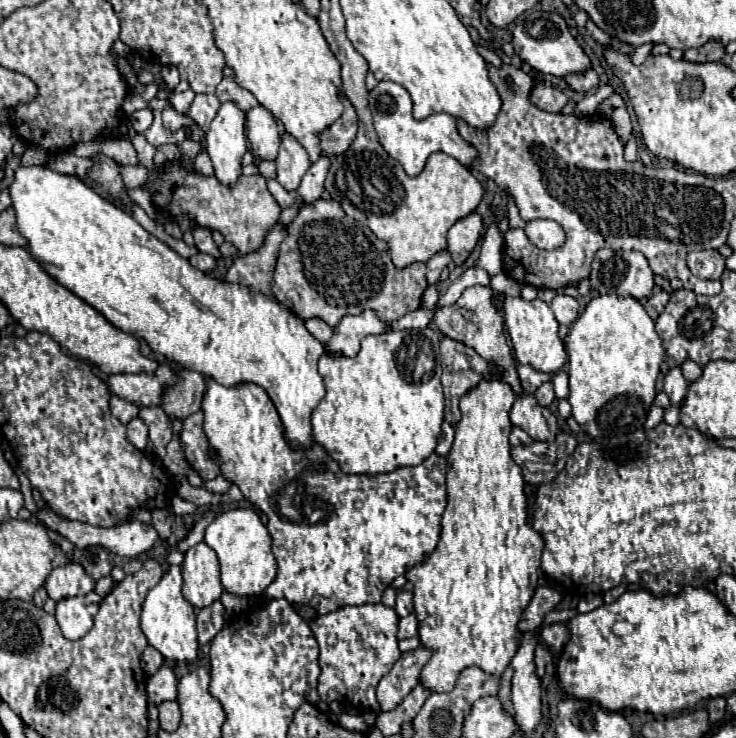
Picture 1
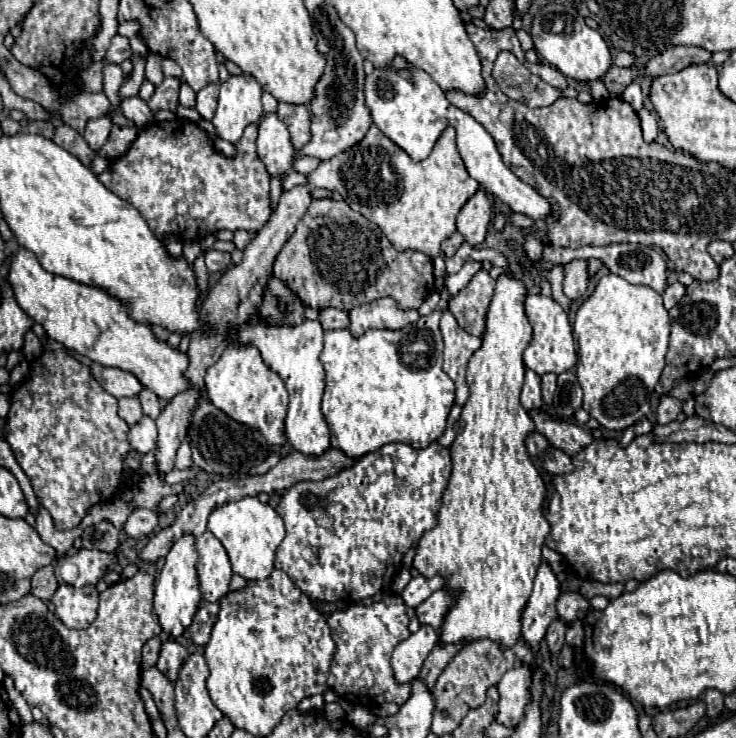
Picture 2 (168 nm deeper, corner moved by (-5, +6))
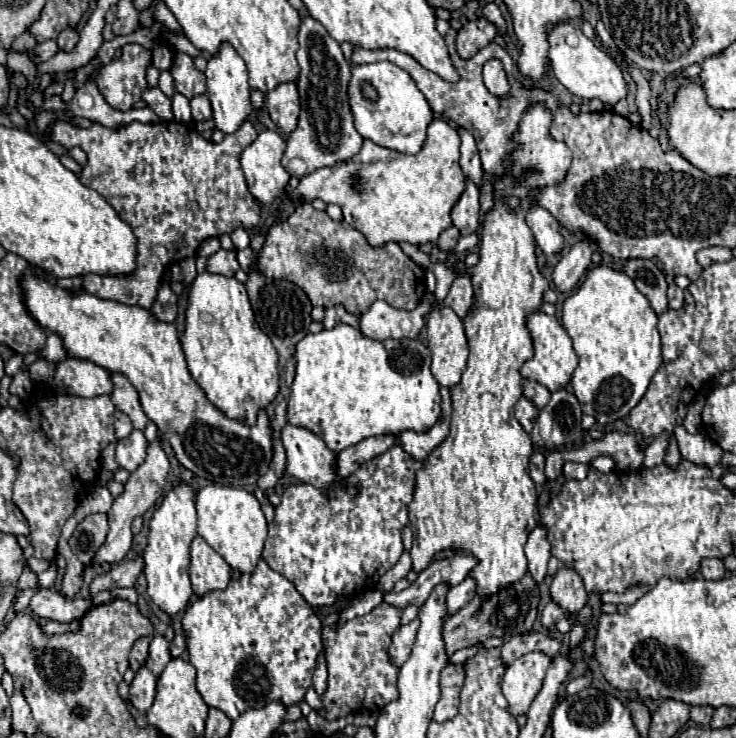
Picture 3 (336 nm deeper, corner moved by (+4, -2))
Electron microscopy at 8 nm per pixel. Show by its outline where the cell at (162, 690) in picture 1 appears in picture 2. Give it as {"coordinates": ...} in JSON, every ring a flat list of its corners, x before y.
{"coordinates":[[169,638,169,640,165,640,163,646,161,646,161,654,159,654,159,660,157,660,157,668,159,668,171,682,175,682,175,680,177,680,177,674,179,674,179,668,181,668,181,664,187,660,187,656,189,656,187,648,185,648,181,642]]}

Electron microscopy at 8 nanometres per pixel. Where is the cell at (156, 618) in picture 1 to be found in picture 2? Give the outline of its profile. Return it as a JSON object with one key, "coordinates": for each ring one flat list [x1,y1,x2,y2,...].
{"coordinates":[[185,534,167,552,165,566,163,566,163,570,161,570,161,574,159,574,157,582,155,582,155,612,159,616,161,628,173,638,181,636,183,630,189,628,189,624,191,624,191,620,193,620,193,616,195,616,195,612,199,608,199,602,201,602,195,564,197,564,195,536]]}

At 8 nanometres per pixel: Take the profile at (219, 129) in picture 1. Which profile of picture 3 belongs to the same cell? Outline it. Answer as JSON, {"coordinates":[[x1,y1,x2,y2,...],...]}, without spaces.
{"coordinates":[[222,44,220,52,214,58,210,58,204,74,206,74,208,98,210,98,210,104,212,104,216,130,220,130,222,134,234,134,254,112,252,102,250,102,250,86,248,86,246,64,230,44]]}

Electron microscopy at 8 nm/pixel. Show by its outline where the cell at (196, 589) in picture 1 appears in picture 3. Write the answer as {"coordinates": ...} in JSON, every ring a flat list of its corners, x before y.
{"coordinates":[[196,536,190,546,190,580,196,596,204,596,214,590,226,590,232,578,232,568,226,560,214,552,202,536]]}

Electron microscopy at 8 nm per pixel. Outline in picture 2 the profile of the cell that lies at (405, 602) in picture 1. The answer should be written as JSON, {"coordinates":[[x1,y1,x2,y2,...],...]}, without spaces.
{"coordinates":[[415,576,411,578,411,582,405,586,403,590,403,600,407,606,417,608,423,600,427,600,435,590,445,586,445,578,443,576,433,576,433,578,425,578,425,576]]}

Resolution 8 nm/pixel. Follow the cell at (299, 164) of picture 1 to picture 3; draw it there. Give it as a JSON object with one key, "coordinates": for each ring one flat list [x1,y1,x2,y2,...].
{"coordinates":[[294,82,280,84,278,88,274,88,274,92,268,92,266,108,270,112,272,122,282,130,282,134,290,136,296,128,298,114,300,114,296,84]]}

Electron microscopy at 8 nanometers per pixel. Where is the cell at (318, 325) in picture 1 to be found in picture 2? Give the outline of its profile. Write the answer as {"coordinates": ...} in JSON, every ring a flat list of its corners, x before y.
{"coordinates":[[325,308,321,310,319,322,323,330,337,330,337,328,347,328,349,326,349,312,339,310,339,308]]}

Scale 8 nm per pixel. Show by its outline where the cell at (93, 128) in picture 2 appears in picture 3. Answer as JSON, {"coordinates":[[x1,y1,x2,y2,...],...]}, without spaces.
{"coordinates":[[176,120,128,124,116,130,102,128,102,124,78,128,70,122,54,122,50,138,62,146,80,146,88,156,80,182,96,190,130,224,138,238,134,276,86,276,84,290,98,298,148,310,168,264,194,256,206,238,232,234,236,228,248,232,258,228,260,206,248,192,240,168,240,154,256,136,258,132,250,122,242,124,234,136,224,136,220,144,204,140,192,126]]}

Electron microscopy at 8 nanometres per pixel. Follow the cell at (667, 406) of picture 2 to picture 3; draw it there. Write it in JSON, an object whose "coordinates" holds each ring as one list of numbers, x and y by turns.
{"coordinates":[[662,432,658,438,654,438,652,444,648,444,646,448,646,458,644,458,644,466,654,466,654,464,662,464,664,458,666,458,666,450,668,450,668,444,670,444,670,434,668,432]]}

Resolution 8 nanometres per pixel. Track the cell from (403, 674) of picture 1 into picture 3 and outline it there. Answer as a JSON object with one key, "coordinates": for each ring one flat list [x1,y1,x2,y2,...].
{"coordinates":[[416,618,410,624,400,626,398,632,392,636,392,644,388,648,388,656,390,656,390,660,392,660,392,664,396,668,400,668,410,658,410,652,412,652,414,640,416,640,418,626,420,626,420,620]]}

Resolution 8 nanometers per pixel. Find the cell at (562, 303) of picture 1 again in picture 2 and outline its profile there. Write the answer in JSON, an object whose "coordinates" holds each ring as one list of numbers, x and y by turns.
{"coordinates":[[573,260,569,264,563,264,563,292,569,300,577,300,585,294,589,272,587,272,587,260]]}

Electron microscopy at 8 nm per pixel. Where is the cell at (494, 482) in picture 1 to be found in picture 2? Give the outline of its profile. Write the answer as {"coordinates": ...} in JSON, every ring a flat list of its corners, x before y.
{"coordinates":[[501,274,497,278,495,296,489,304,485,332,481,336,483,344,473,352,467,366,469,398,463,404,459,418,459,434,449,446,453,472,441,498,437,526,421,536,413,560,413,568,417,568,425,578,443,574,447,578,445,586,463,590,441,626,441,642,445,644,489,638,499,642,503,648,511,648,517,642,521,636,521,612,531,596,537,566,541,562,541,546,549,534,549,524,541,512,545,482,525,448,525,438,535,430,535,424,519,402,525,378,523,352,533,336,533,328,525,316,525,296,527,286,523,280,511,274]]}

